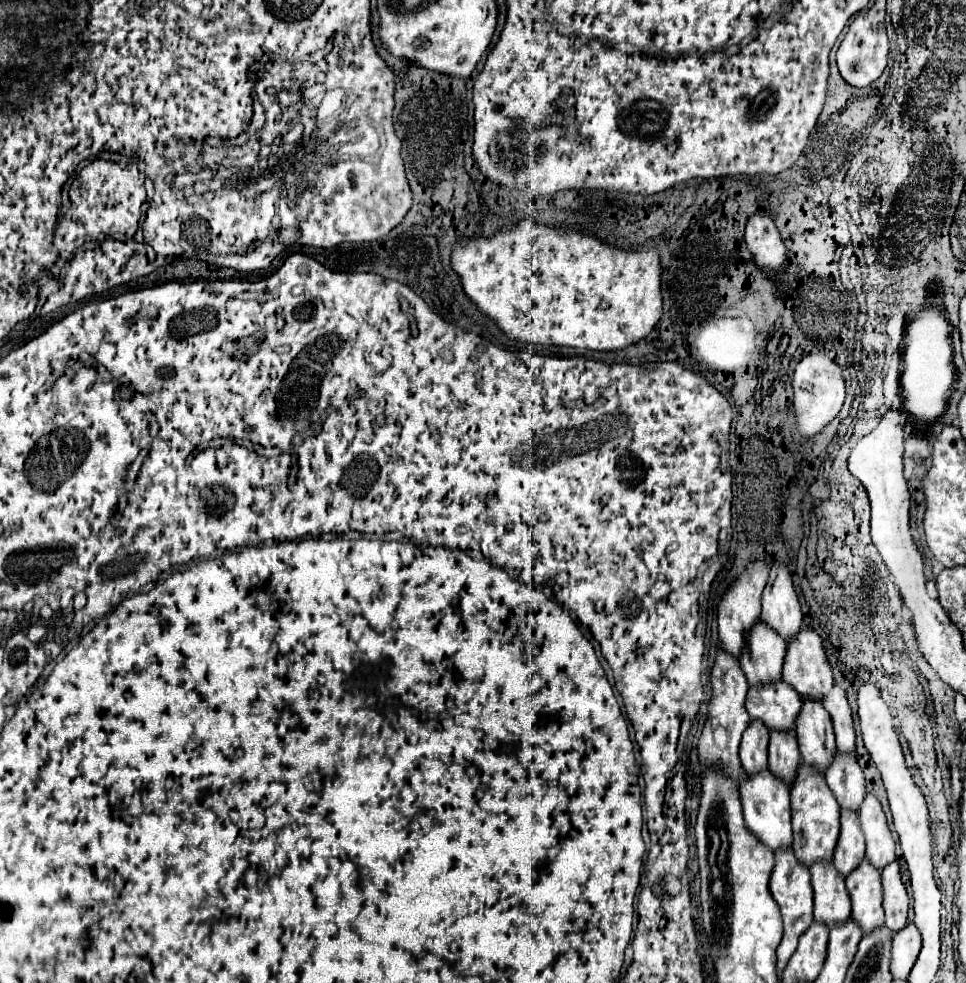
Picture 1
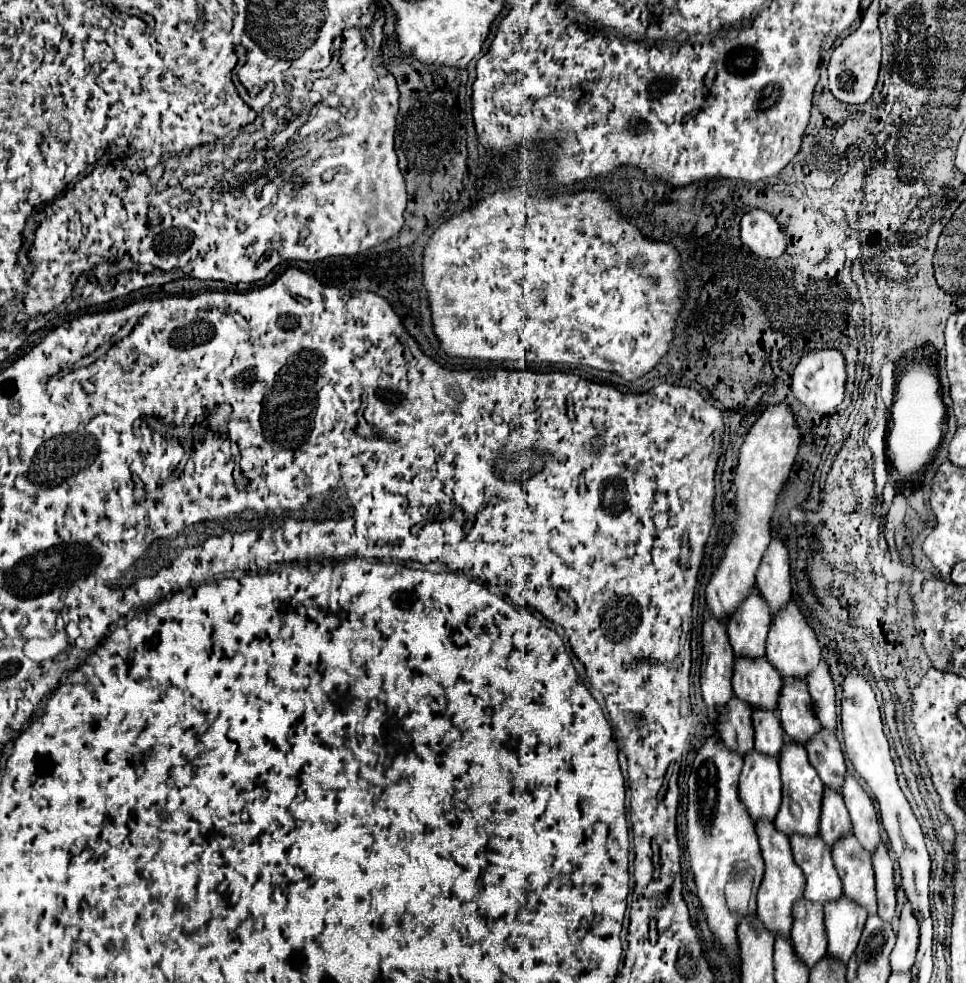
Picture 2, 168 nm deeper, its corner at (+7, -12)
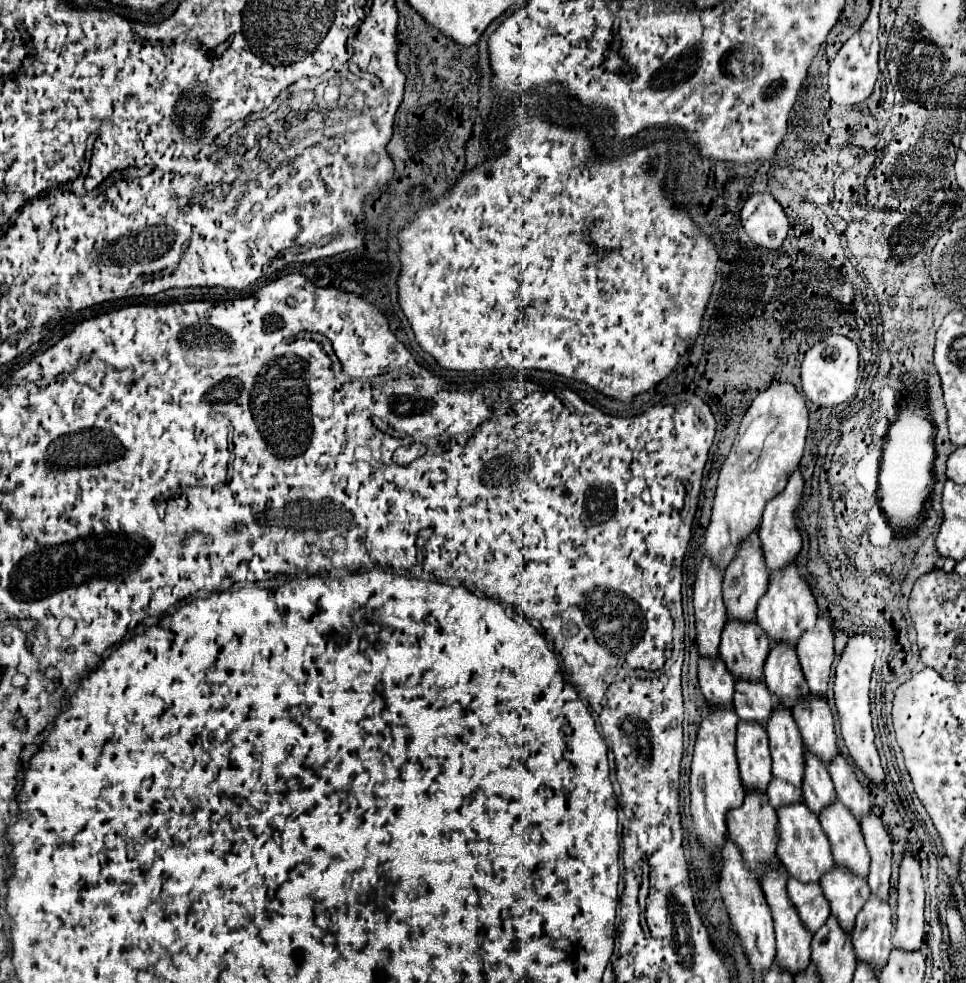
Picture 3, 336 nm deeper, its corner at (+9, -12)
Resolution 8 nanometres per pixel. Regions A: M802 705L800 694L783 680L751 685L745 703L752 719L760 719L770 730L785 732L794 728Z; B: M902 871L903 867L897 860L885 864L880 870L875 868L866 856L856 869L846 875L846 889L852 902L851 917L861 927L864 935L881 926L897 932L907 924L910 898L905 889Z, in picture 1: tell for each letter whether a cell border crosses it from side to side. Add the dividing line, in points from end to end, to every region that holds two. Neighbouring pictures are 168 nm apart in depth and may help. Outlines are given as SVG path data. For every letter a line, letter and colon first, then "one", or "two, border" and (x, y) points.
A: one
B: two, border (880, 870), (882, 898), (884, 925)

